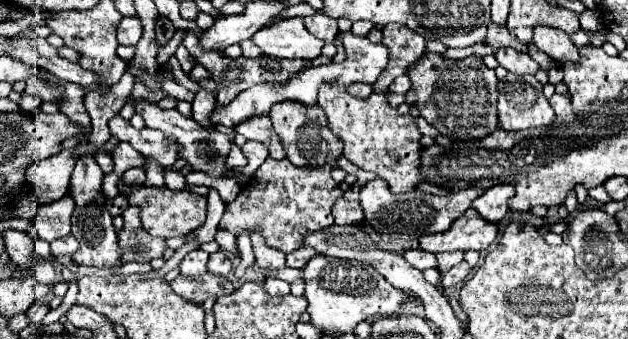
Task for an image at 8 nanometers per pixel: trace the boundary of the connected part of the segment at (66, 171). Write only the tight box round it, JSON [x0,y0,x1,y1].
[27,149,73,203]

